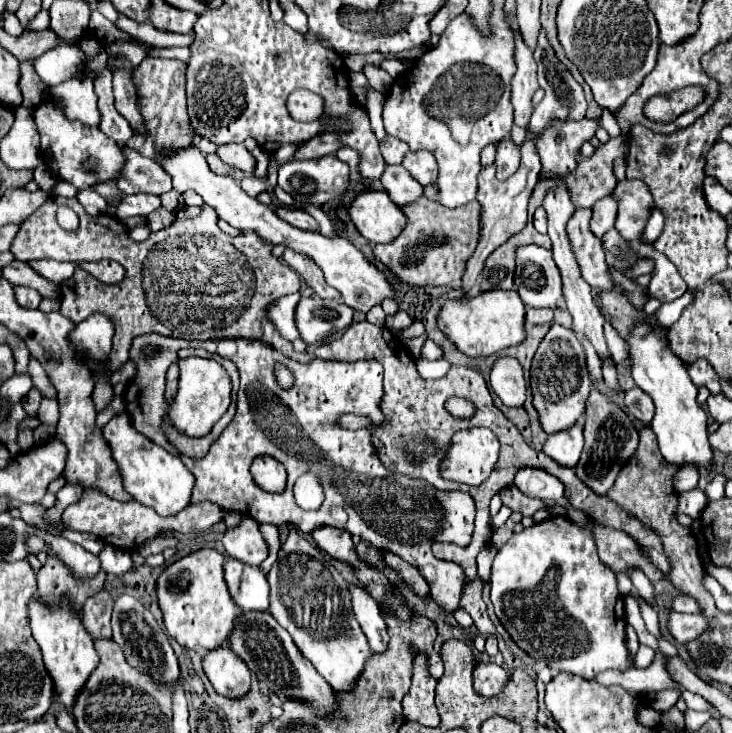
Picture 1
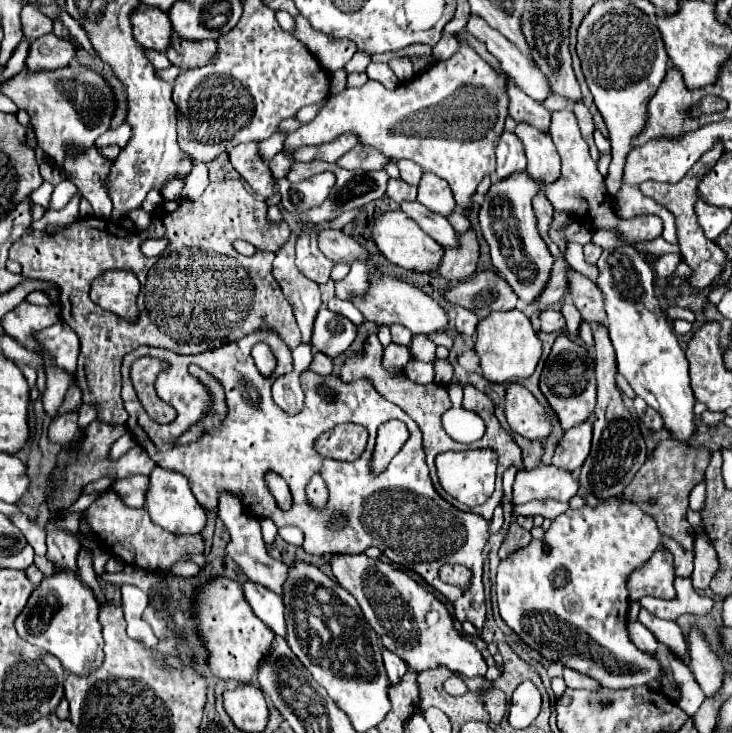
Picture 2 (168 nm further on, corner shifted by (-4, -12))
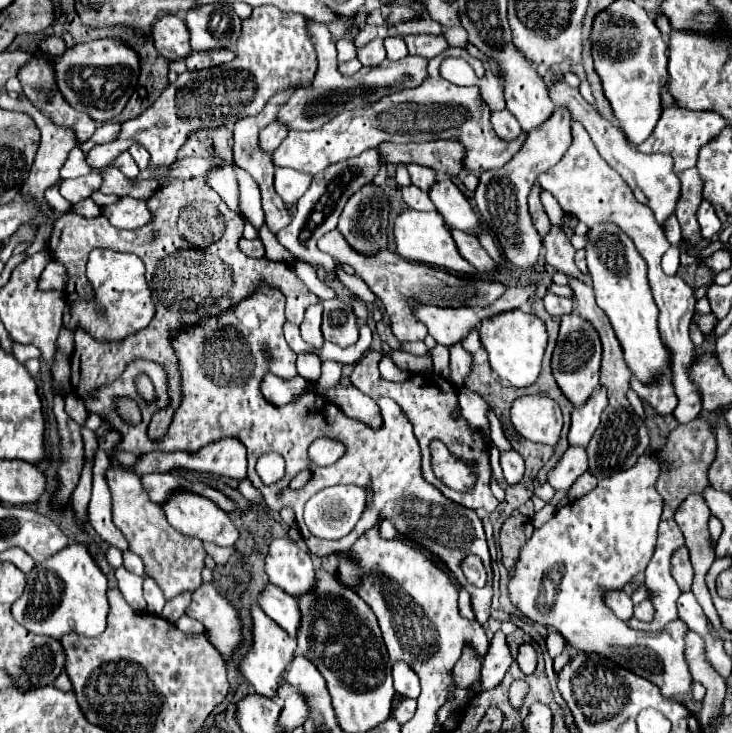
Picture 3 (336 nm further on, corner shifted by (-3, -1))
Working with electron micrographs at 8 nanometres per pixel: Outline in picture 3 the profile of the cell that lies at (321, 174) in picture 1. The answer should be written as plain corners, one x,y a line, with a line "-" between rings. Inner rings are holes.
275,169
275,191
285,205
295,205
299,197
311,185
311,175
299,173
295,169

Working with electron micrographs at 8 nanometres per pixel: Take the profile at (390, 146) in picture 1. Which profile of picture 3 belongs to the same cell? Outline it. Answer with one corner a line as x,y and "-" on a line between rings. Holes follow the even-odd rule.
411,163
411,165
407,165
407,169
409,169
409,175
411,175
411,183
415,187
423,189
423,191
429,191
437,181
437,175
435,175
435,171
431,167

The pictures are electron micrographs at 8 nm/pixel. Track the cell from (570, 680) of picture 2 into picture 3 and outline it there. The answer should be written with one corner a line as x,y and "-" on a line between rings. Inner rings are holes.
547,629
547,651
551,657
557,657
561,651
563,651
563,637
559,631
553,631
553,629

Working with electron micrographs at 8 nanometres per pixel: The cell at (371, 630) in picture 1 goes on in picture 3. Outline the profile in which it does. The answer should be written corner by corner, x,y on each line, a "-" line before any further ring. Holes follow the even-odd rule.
403,661
393,665
393,679
395,679
395,691
401,693
403,697
417,699
421,693
419,679
415,677
413,669
409,665
403,665

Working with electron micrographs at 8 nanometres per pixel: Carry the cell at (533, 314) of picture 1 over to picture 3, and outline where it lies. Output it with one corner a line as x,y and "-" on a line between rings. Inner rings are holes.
547,293
543,297
545,301
545,309
551,313
551,315
567,315
573,311
573,299
567,299
567,297
559,297
555,293

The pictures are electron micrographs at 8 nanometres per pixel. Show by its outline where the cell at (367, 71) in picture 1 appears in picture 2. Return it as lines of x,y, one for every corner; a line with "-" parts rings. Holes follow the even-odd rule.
356,52
356,54
350,58
350,62
344,66
344,70
346,70
346,74
366,72
366,66
368,66
368,64
370,64
370,56
364,56
364,54

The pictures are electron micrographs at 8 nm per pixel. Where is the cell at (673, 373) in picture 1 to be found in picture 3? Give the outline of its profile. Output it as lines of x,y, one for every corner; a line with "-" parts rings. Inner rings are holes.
597,223
587,231
585,253
597,305
607,313
633,375
641,381
653,381
655,377
667,373
669,351
663,345
657,329
659,309
655,309
655,301
647,285
647,265
637,253
631,237
625,235
615,223

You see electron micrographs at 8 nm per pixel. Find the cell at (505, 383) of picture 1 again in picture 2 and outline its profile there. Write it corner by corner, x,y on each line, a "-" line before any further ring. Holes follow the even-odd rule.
506,384
504,414
510,428
530,440
544,440
550,434
550,422
542,404
522,384

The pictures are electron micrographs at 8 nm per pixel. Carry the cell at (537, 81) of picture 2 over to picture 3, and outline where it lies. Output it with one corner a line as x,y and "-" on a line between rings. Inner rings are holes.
561,83
555,85
555,89
549,89
549,97
551,101
555,101
555,105
567,105
573,119
579,121
587,133
591,135
597,151
601,153
601,157
629,183
629,187
633,189
635,193
635,199
643,205
647,205
653,213
655,213
655,219
657,223
665,229
667,227
667,219
675,213
675,207
677,207
677,201
679,201
679,191
681,191
681,181
677,177
677,173
673,171
673,157
667,155
667,153
641,153
635,145
629,143
629,139
625,137
625,133
615,127
613,123
609,123
607,119
603,119
597,109
593,105
589,105
579,89
573,89
569,87
567,83

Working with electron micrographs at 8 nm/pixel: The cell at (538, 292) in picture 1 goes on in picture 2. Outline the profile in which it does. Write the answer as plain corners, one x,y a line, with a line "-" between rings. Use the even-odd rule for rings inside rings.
520,172
520,176
510,176
508,180
498,180
492,184
480,208
480,228
490,246
492,264
502,276
506,276
508,284
524,306
530,306
538,300
542,290
548,286
554,264
548,246
538,236
536,218
530,204
538,190
540,186
534,184
526,172

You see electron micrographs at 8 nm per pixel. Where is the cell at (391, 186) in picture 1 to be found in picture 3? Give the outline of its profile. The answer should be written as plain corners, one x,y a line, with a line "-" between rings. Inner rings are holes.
451,231
455,237
455,243
459,247
459,253
481,273
493,273
497,269
497,263
487,255
487,251
481,247
477,237
471,237
467,233
459,233
459,231

